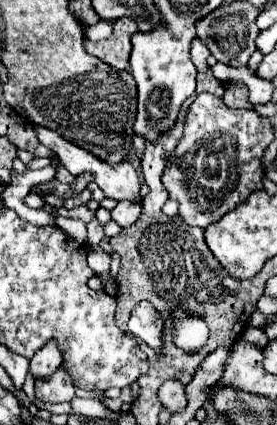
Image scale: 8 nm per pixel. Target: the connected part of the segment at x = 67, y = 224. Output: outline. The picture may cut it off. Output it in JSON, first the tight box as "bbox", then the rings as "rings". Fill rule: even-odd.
{"bbox":[51,208,88,244],"rings":[[[55,208],[51,212],[51,215],[54,217],[57,226],[63,229],[68,235],[71,235],[76,241],[79,241],[80,244],[86,244],[88,242],[85,223],[79,220],[65,218],[59,215]]]}

